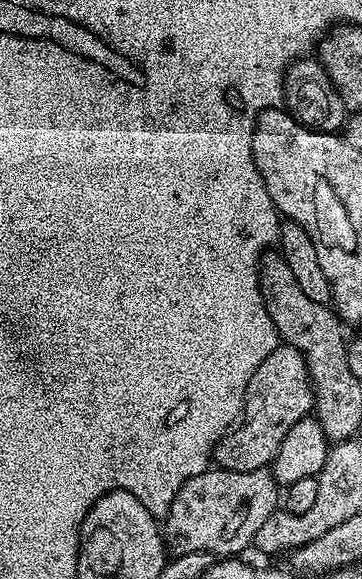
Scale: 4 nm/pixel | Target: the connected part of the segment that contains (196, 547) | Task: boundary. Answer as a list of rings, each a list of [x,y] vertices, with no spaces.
[[[210,467],[205,472],[187,479],[175,495],[168,513],[163,518],[163,536],[170,554],[207,553],[210,555],[241,555],[257,539],[259,527],[267,523],[272,513],[278,512],[279,486],[268,468],[255,471],[227,471]]]

